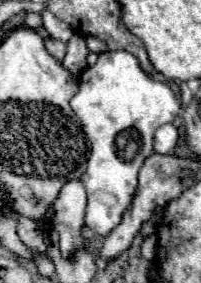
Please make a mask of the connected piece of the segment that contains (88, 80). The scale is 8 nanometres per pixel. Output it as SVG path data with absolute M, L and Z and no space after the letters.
M127 50L101 52L95 66L89 66L79 74L79 92L71 100L71 108L81 120L83 132L91 140L91 156L87 162L87 172L83 176L83 184L87 190L87 216L85 224L99 236L109 236L109 232L121 222L123 214L129 210L133 196L137 192L137 174L147 156L153 154L153 134L159 126L171 124L181 112L181 104L177 102L173 90L147 76L139 60Z

